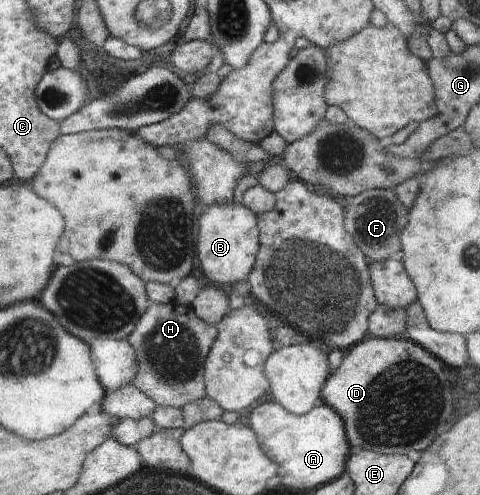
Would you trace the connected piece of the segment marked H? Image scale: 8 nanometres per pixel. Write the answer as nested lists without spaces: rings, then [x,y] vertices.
[[[173,301],[170,304],[154,304],[138,324],[138,328],[129,337],[132,346],[139,354],[140,372],[134,378],[134,384],[151,396],[159,406],[174,406],[184,409],[192,402],[201,401],[209,393],[206,384],[206,365],[211,350],[220,336],[220,326],[206,322],[198,316],[192,305]]]

